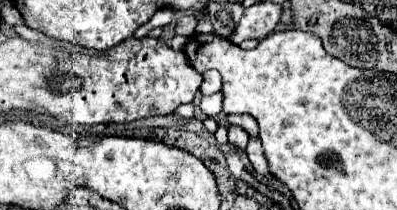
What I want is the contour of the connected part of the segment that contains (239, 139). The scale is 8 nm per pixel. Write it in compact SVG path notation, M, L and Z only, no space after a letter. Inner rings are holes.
M230 127L228 129L228 137L230 137L230 145L234 151L246 151L246 145L248 145L248 133L240 127Z

